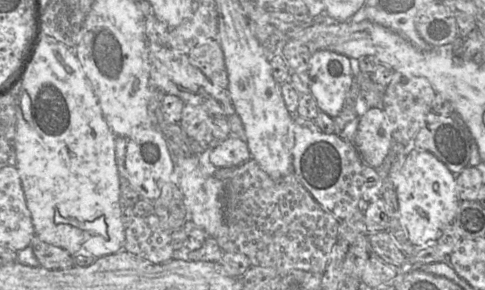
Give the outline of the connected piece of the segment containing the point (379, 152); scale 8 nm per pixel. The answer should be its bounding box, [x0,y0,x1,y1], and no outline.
[353,107,392,168]

